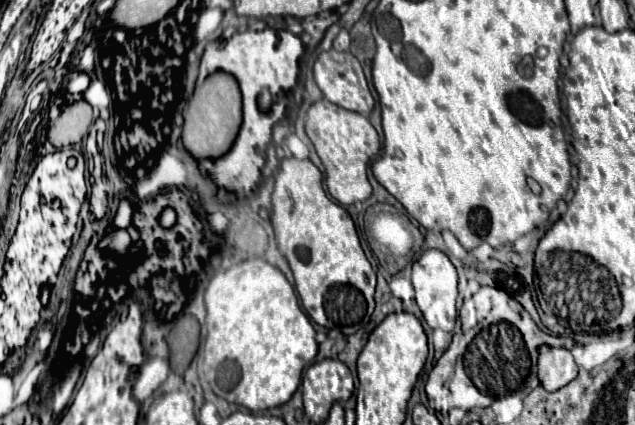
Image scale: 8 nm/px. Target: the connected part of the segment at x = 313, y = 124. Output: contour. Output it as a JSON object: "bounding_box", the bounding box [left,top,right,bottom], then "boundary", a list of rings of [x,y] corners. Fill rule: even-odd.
{"bounding_box":[306,98,381,206],"boundary":[[[322,98],[308,108],[306,134],[326,168],[326,188],[330,196],[344,206],[364,202],[372,194],[372,186],[368,182],[368,163],[378,156],[381,149],[379,136],[368,118]]]}

